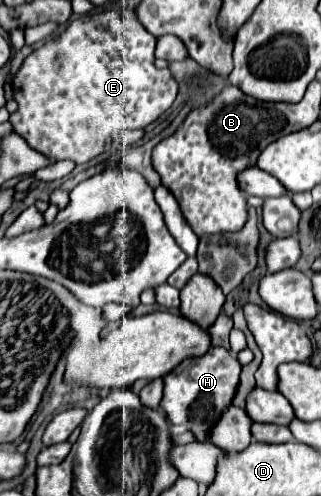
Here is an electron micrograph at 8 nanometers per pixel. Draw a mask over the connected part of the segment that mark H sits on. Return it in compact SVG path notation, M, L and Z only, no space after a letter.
M211 347L203 357L183 361L177 369L163 377L163 399L161 409L171 425L185 425L195 435L195 441L203 443L209 439L211 427L223 415L223 409L231 407L241 375L241 363L233 353L221 347Z

